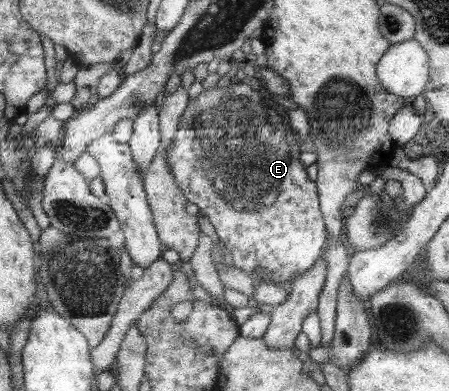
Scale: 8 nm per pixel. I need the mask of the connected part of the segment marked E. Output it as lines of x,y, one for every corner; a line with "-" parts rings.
229,82
227,85
228,87
226,88
214,87
202,91
193,100
188,100
188,104
185,106
183,113
179,116
177,131
173,136
172,142
168,150
165,150
167,166
169,166
171,174
173,174
173,180
175,180
177,188
183,192
185,201
194,204
199,209
198,212
209,220
216,236
218,236
218,240
223,242
223,246
229,250
232,266
239,268
245,274
249,274
254,281
261,281
263,283
265,283
265,280
283,282
283,280
287,280
295,272
309,270
321,254
320,251
325,242
326,228
324,227
323,214
320,212
319,193
317,192
315,181
310,181
308,174
305,174
306,166
303,166
299,162
299,148
297,148
295,136
293,136
291,130
287,132
287,142
285,142
285,124
283,124
283,118
276,111
271,110
265,104
265,100
255,90
251,90
251,86
238,82
235,84

